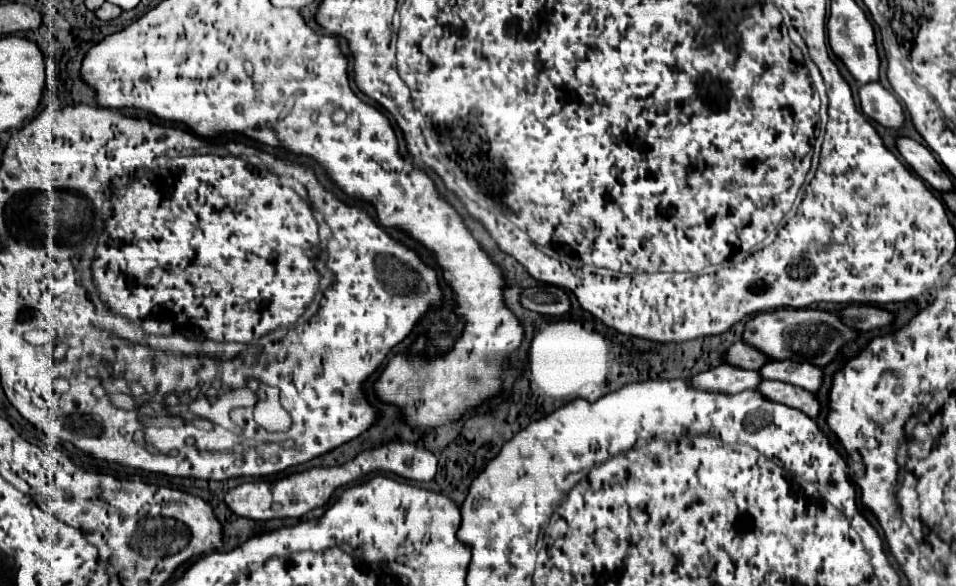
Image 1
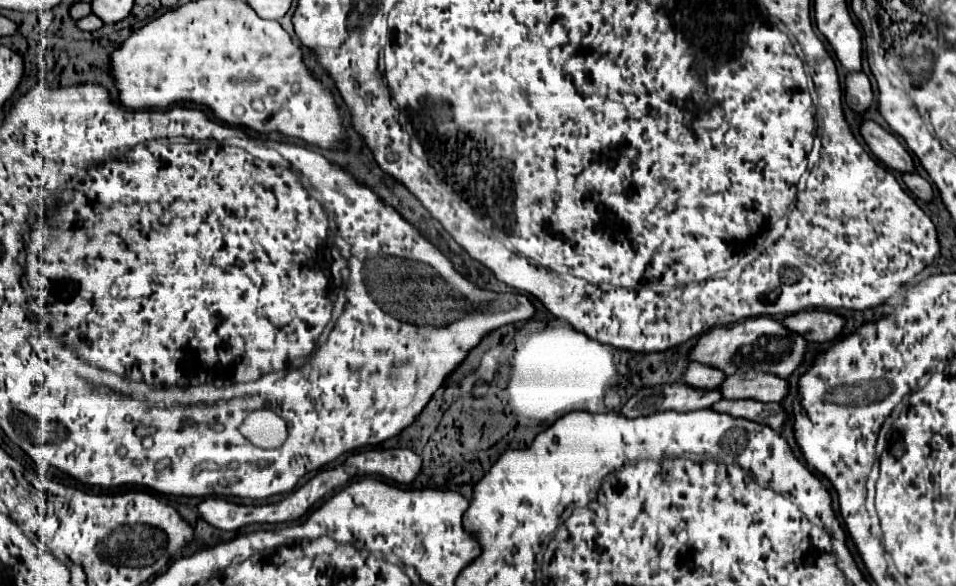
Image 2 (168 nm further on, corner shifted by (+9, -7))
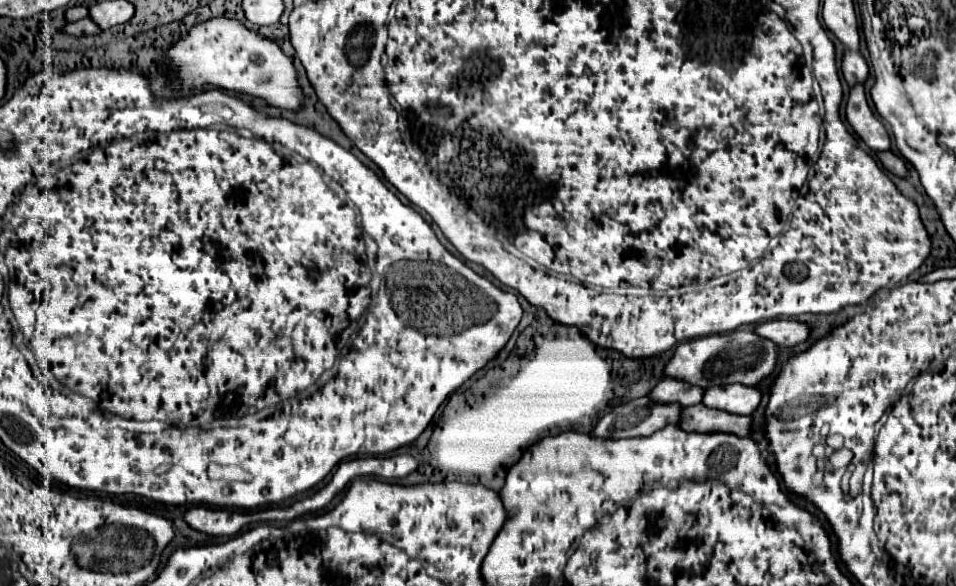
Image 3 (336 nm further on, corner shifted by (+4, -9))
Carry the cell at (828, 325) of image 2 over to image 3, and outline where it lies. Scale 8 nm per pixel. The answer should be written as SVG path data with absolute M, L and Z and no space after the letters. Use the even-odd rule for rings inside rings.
M785 319L767 321L763 325L757 325L753 331L759 337L767 337L769 341L775 341L775 345L779 347L793 347L809 337L809 325L797 321L785 321Z

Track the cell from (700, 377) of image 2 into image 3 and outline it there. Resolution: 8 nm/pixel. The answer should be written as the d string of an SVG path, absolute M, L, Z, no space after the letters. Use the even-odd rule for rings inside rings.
M665 377L653 387L649 397L651 397L651 401L675 401L677 405L691 407L701 401L703 389L683 383L683 381L675 381L671 377Z

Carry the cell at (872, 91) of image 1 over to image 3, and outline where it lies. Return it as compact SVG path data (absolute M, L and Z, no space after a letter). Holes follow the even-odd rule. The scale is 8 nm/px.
M845 49L843 61L841 61L841 71L843 71L845 81L851 87L857 85L857 83L865 83L867 75L869 75L869 67L867 67L865 59L861 57L861 53L859 51L851 51L851 49Z

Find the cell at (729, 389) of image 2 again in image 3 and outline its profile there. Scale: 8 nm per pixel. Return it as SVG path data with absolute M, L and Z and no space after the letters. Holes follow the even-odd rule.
M719 385L703 393L703 405L709 409L721 409L735 415L751 415L761 401L761 391L757 387L745 385Z

